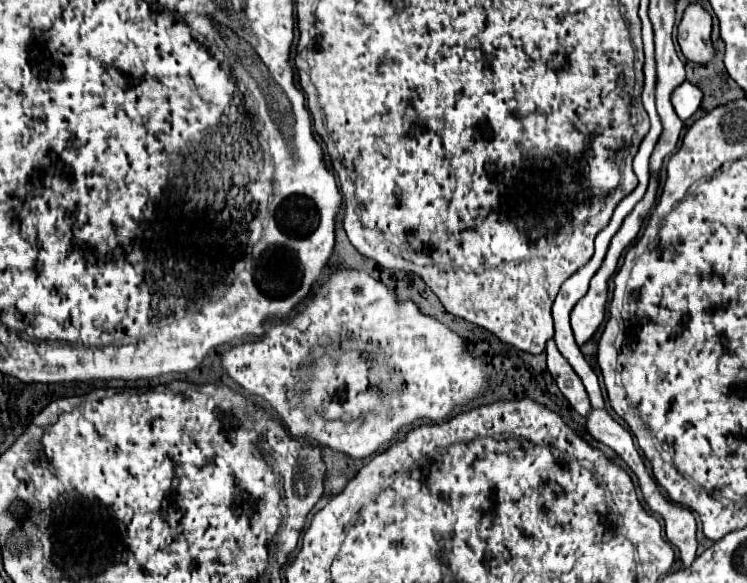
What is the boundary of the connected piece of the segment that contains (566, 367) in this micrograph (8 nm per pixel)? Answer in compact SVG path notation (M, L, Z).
M547 341L545 353L547 353L549 373L551 373L553 379L557 381L561 393L567 397L567 401L571 403L571 407L573 407L579 415L585 417L585 415L589 413L591 405L589 405L589 399L587 399L587 393L583 391L581 379L575 375L575 371L573 371L571 365L567 363L567 359L557 351L555 341Z

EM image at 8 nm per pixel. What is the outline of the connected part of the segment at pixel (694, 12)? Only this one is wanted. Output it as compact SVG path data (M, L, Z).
M697 1L689 3L683 19L679 23L679 47L689 61L707 63L713 59L713 45L711 45L711 25L713 17L705 7Z

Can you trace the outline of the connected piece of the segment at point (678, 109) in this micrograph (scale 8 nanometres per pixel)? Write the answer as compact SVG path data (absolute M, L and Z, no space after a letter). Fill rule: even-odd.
M685 81L683 85L677 87L677 91L673 91L673 97L671 97L671 103L675 107L675 113L679 115L679 119L689 119L697 109L699 109L699 103L703 99L703 93L699 87L691 85L689 81Z

